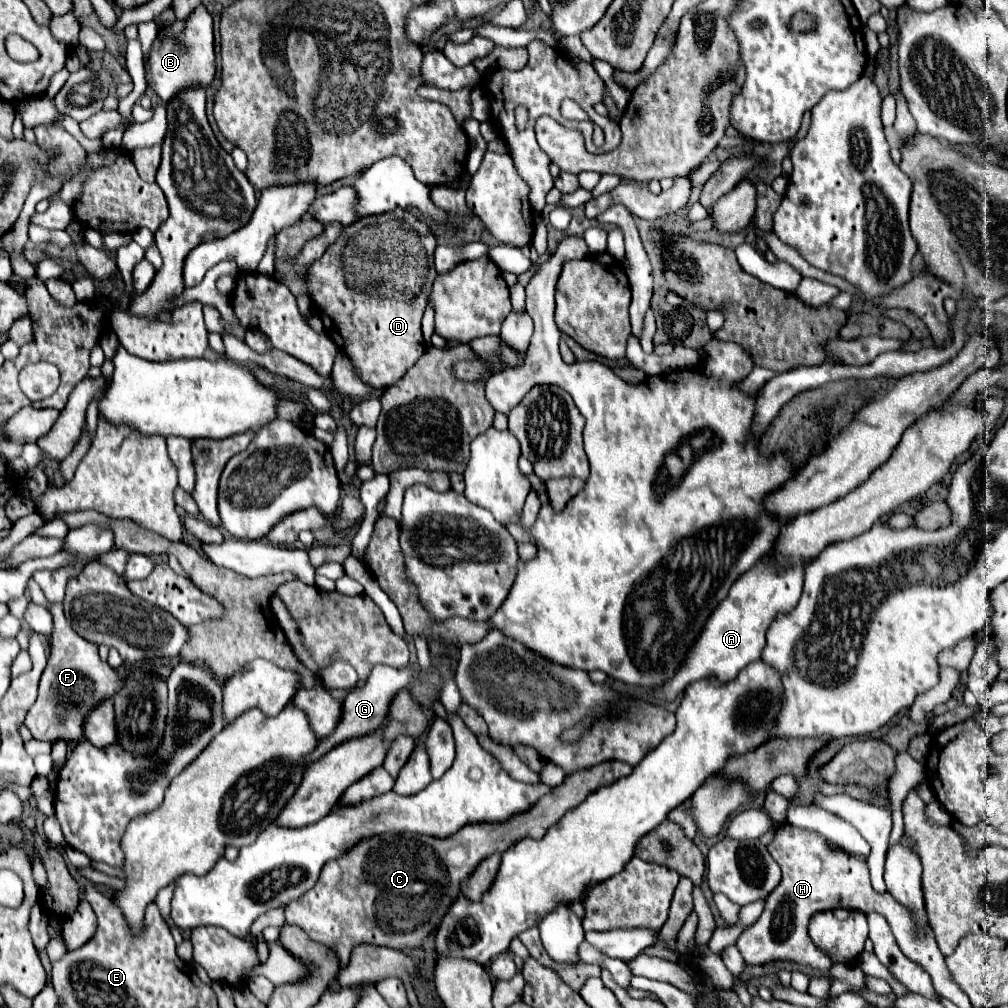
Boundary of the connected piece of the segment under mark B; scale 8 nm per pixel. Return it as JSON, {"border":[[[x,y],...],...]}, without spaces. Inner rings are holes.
{"border":[[[198,6],[188,18],[184,18],[184,30],[176,36],[156,38],[150,56],[144,60],[146,84],[164,102],[188,88],[208,88],[216,74],[216,54],[214,54],[214,32],[212,16],[204,6]]]}

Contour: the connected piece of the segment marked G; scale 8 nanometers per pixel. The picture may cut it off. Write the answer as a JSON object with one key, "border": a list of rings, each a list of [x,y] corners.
{"border":[[[376,666],[372,668],[372,674],[370,678],[366,680],[366,684],[362,688],[354,688],[348,692],[348,696],[344,698],[344,712],[342,712],[342,718],[340,718],[340,724],[336,724],[336,732],[332,732],[332,736],[326,736],[326,738],[320,738],[316,748],[312,750],[312,754],[308,754],[308,762],[314,762],[318,760],[320,756],[324,756],[332,746],[336,744],[342,744],[344,740],[352,740],[352,738],[360,738],[360,736],[368,736],[372,732],[376,732],[384,720],[386,720],[386,714],[388,714],[388,706],[390,706],[390,700],[394,698],[394,694],[398,690],[402,690],[410,678],[412,678],[414,670],[412,668],[402,668],[402,670],[396,670],[396,668],[388,668],[388,666]]]}

